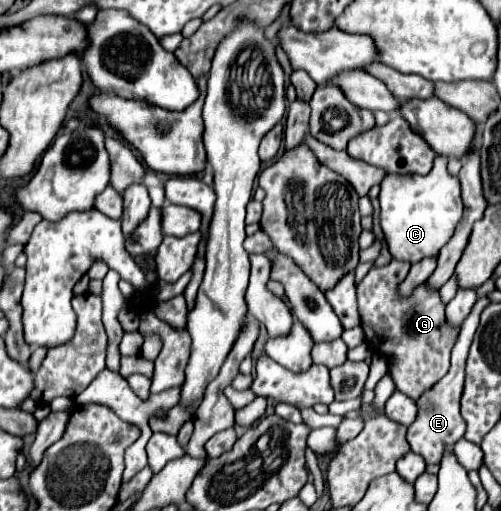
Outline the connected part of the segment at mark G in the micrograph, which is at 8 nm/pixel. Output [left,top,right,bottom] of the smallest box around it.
[356,259,460,399]

